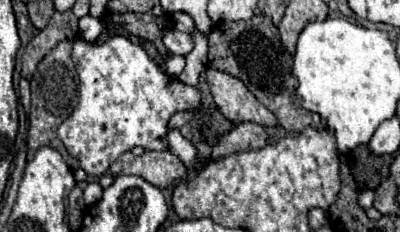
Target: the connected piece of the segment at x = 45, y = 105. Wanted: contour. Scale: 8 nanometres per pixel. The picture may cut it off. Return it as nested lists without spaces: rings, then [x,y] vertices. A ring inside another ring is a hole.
[[[70,40],[60,42],[38,64],[38,70],[36,70],[34,78],[30,80],[30,86],[32,86],[32,108],[30,108],[30,128],[28,128],[28,160],[32,160],[32,156],[36,154],[36,150],[40,146],[50,146],[50,148],[56,148],[64,156],[64,160],[68,162],[68,166],[72,170],[76,170],[78,168],[78,162],[66,152],[64,144],[56,136],[58,126],[70,116],[70,112],[78,104],[78,94],[76,94],[76,68],[74,68],[74,64],[70,60],[70,50],[72,50],[72,42]]]

